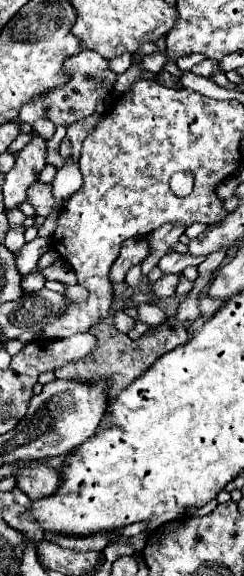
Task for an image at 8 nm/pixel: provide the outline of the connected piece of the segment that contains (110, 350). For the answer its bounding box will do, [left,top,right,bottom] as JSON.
[54,288,200,398]

